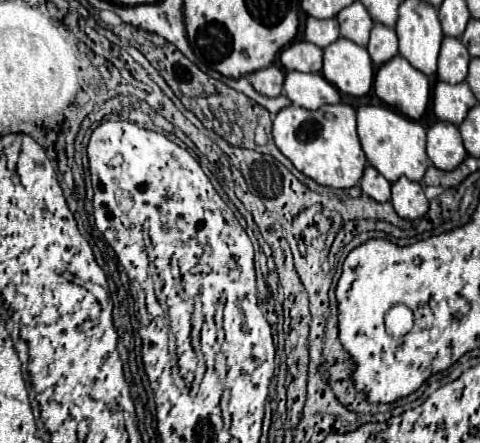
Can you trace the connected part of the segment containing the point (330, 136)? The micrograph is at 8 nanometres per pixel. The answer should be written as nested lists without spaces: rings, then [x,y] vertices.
[[[333,104],[317,112],[299,106],[283,108],[273,120],[273,140],[301,174],[313,178],[321,186],[347,190],[357,186],[363,178],[367,158],[357,138],[355,110],[347,104]]]

